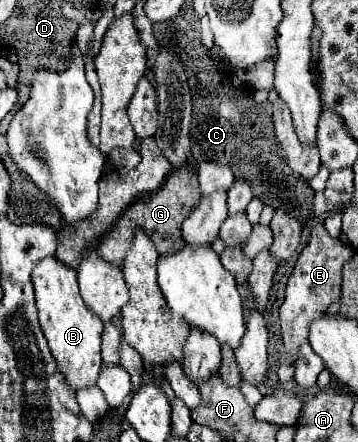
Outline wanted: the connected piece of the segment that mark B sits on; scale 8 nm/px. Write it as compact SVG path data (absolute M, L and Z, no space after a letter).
M45 258L33 268L33 286L35 286L35 304L39 310L39 324L49 342L51 354L67 380L67 386L77 394L87 386L95 386L101 370L101 332L103 322L87 310L79 288L77 272L57 258Z

